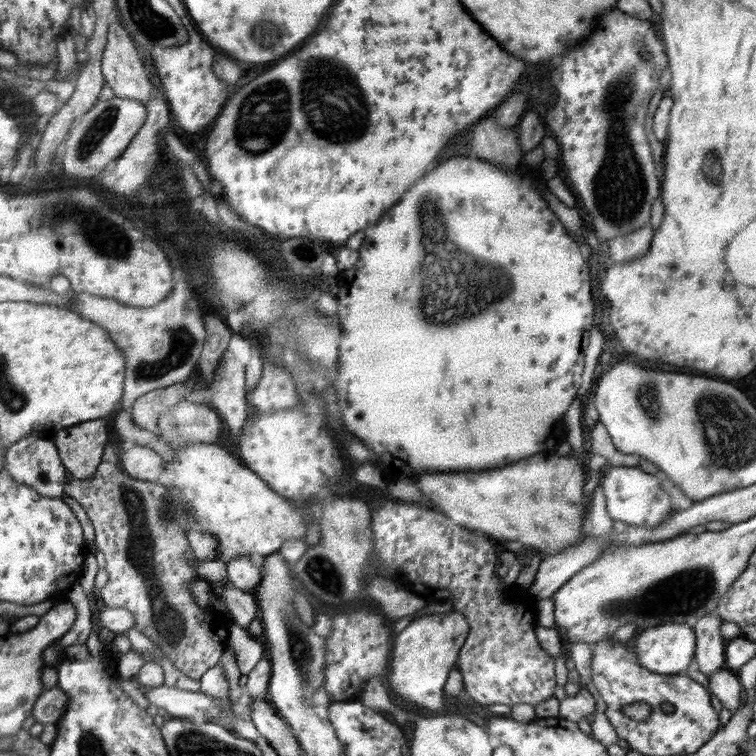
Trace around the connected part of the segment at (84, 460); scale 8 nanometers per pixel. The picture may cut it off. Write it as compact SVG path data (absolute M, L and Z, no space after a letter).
M96 419L60 429L52 441L68 474L88 480L101 463L108 435L106 421Z

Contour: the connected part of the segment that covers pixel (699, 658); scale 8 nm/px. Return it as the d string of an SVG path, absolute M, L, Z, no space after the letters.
M715 612L698 618L694 623L696 638L695 659L698 671L706 677L724 668L724 654L727 642L721 636L722 618Z

